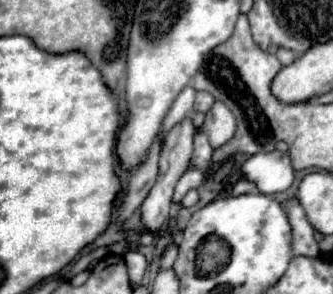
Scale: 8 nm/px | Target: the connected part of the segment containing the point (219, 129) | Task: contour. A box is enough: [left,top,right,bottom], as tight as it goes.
[201,102,235,148]

